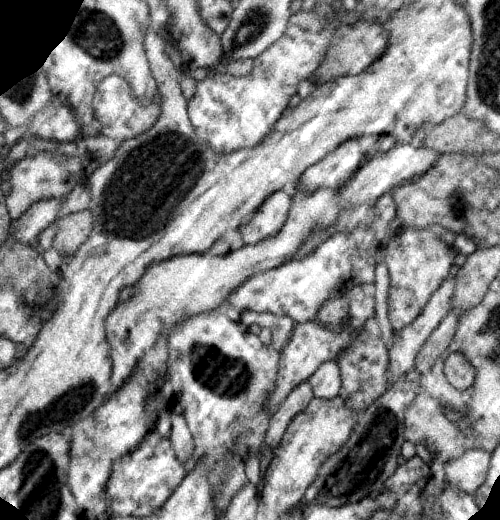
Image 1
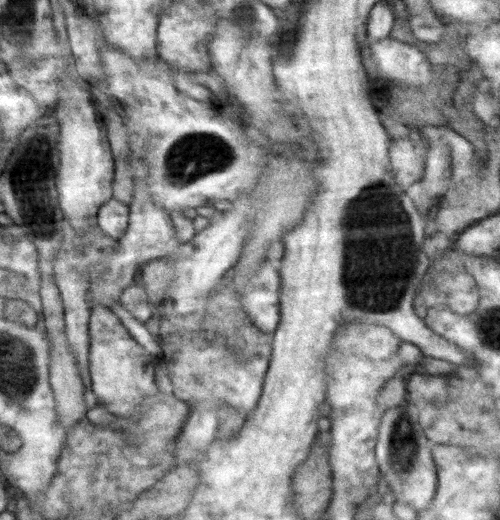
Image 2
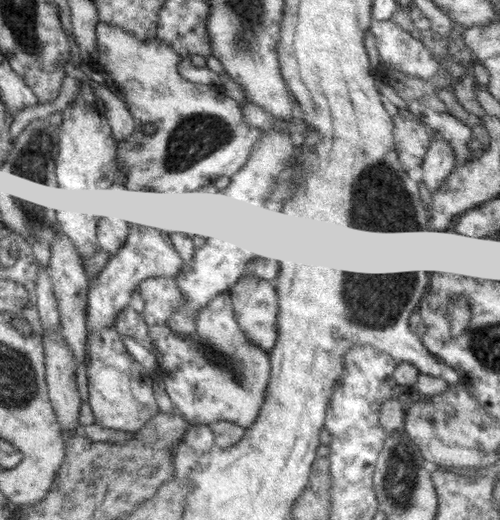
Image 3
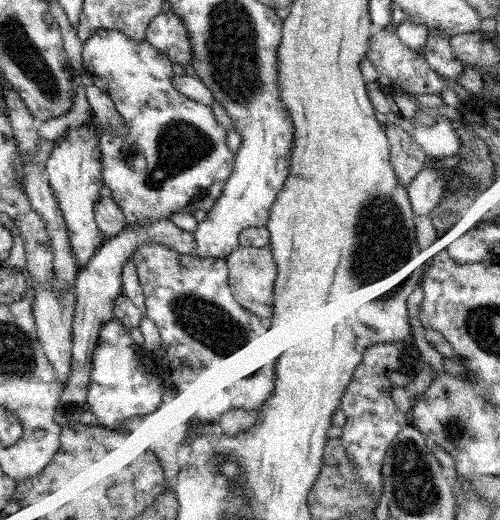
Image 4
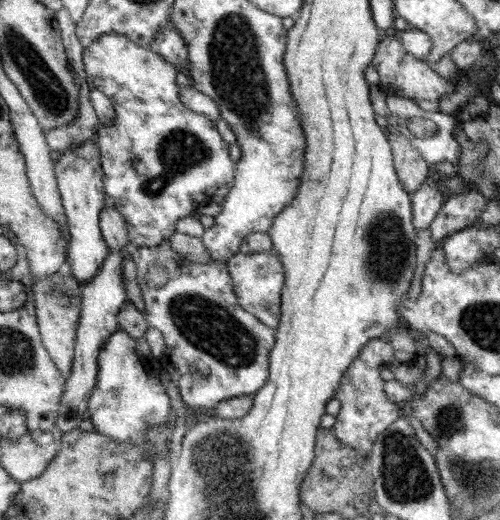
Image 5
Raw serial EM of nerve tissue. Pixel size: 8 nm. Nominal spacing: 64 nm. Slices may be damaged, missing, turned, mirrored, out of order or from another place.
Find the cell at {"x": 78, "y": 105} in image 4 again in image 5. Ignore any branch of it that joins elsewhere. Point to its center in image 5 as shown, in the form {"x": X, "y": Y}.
{"x": 86, "y": 127}

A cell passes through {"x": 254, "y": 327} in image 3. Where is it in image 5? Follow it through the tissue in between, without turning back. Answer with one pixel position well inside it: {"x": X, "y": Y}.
{"x": 258, "y": 279}

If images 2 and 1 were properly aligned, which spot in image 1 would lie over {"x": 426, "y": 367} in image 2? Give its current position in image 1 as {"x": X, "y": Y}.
{"x": 187, "y": 64}

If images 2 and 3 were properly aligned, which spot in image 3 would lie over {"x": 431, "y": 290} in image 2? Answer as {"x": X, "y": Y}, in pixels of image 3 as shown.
{"x": 429, "y": 308}

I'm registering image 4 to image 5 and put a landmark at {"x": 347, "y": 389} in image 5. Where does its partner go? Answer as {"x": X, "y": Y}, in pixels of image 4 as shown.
{"x": 353, "y": 398}

